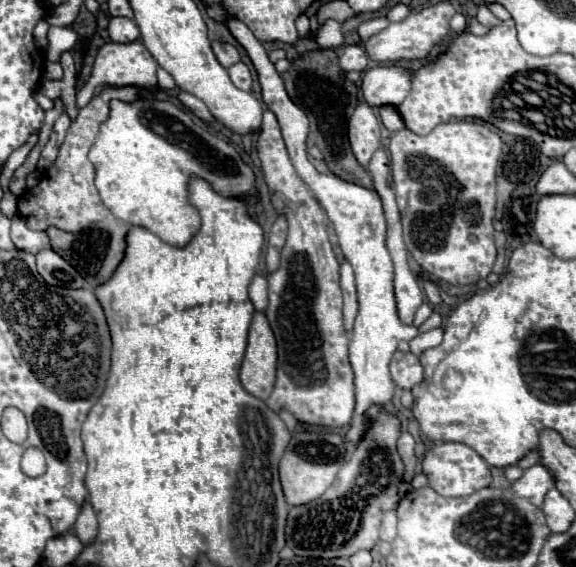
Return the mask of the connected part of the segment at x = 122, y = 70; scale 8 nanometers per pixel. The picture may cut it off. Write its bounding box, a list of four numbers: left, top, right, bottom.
[77,40,157,108]

